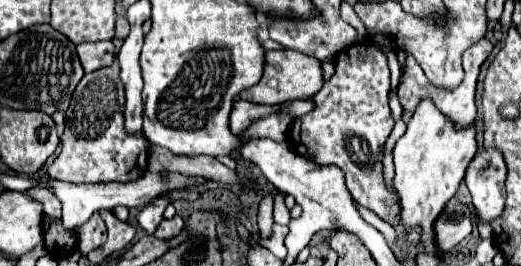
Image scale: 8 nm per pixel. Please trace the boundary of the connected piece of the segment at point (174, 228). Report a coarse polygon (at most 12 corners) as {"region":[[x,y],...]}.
{"region":[[183,218],[163,220],[155,232],[159,240],[171,240],[183,230]]}

